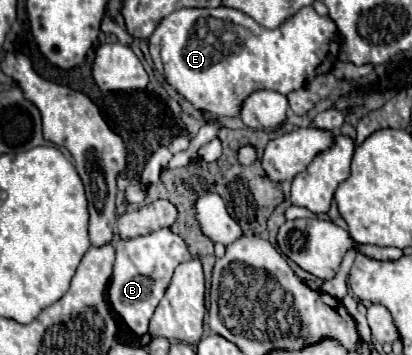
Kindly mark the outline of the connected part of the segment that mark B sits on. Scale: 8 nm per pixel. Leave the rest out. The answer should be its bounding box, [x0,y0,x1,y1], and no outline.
[108,228,190,336]

